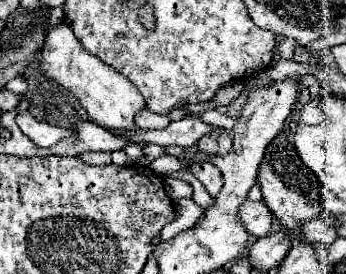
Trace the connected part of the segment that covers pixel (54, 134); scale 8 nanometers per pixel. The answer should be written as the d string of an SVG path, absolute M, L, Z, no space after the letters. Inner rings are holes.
M23 113L17 115L17 125L19 129L33 141L37 143L37 147L51 147L53 143L59 143L61 139L65 139L72 134L72 129L67 127L53 127L45 121L39 121L33 113Z

